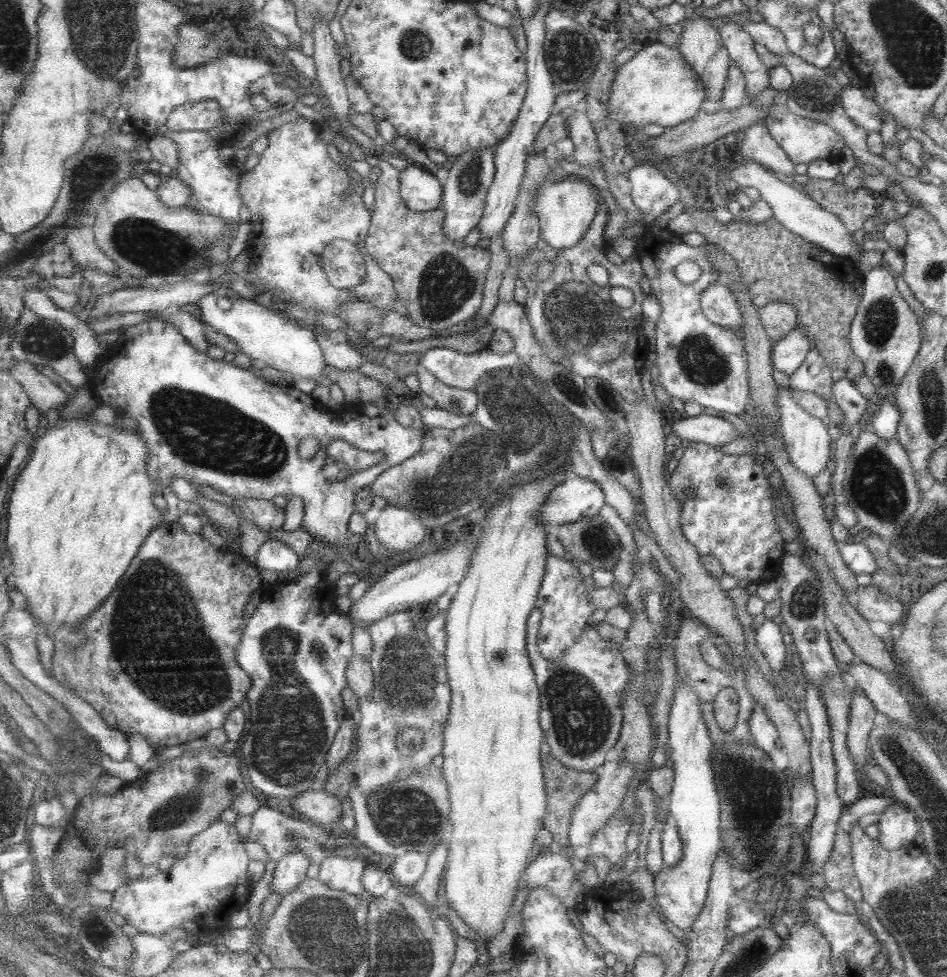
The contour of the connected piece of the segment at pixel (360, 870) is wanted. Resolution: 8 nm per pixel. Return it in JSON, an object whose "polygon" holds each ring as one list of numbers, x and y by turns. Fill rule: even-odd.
{"polygon":[[349,852,344,855,329,856,320,865,318,880,331,887,332,890,342,890,343,892,354,894,357,897,366,899,369,903,374,901,375,896,371,896,362,886,362,877,368,866,363,860]]}

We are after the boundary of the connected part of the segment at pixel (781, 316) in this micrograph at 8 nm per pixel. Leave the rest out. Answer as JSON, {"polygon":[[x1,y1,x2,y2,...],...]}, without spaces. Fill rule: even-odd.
{"polygon":[[771,302,758,307,758,320,772,344,798,328,795,308,787,303]]}

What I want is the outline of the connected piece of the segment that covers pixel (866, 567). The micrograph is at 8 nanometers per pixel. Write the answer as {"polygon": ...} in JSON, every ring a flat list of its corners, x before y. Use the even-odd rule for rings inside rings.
{"polygon":[[857,538,837,542,836,547,843,564,857,574,871,574,878,569,871,551]]}

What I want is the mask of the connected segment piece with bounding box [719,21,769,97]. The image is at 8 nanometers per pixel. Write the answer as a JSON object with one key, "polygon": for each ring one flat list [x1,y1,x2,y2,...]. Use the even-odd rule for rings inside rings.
{"polygon":[[725,22,719,28,723,44,731,57,731,62,742,70,745,79,746,97,761,93,769,87,769,70,761,64,757,53,753,50,754,41,750,35,735,22]]}

